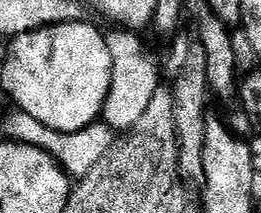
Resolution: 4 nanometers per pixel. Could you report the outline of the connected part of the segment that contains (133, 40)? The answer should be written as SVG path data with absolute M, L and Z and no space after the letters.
M114 30L106 36L109 53L112 54L112 78L101 119L106 120L107 126L115 128L118 134L129 132L132 125L140 122L144 110L148 110L148 102L152 102L152 94L156 94L160 87L158 64L138 36L141 35L134 30Z

